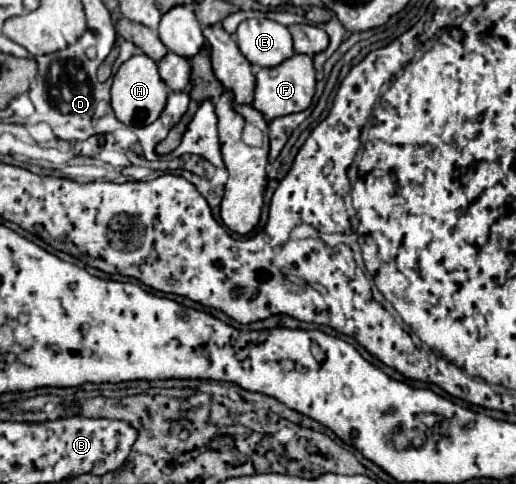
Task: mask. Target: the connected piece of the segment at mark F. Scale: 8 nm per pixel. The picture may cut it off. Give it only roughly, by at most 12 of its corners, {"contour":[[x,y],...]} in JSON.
{"contour":[[313,57],[259,69],[253,107],[267,121],[305,111]]}

